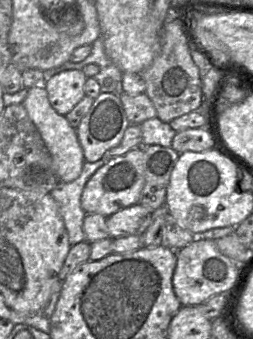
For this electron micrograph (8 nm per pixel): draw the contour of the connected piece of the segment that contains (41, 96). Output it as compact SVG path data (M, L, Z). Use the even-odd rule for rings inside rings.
M35 85L29 88L22 105L41 135L60 183L69 183L77 179L81 174L85 159L76 129L70 126L65 116L58 114L52 108L44 85Z

